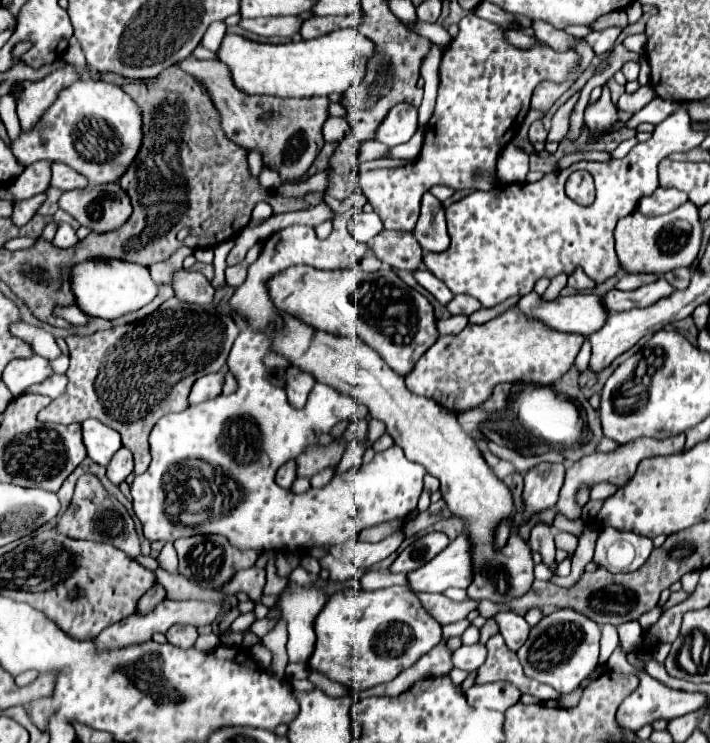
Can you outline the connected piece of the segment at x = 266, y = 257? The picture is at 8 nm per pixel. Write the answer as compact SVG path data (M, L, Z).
M297 224L297 226L283 228L283 230L275 232L273 236L269 236L263 242L263 250L261 250L259 258L249 266L247 280L241 286L235 288L235 294L229 298L227 308L229 308L229 312L233 316L241 318L255 332L275 332L275 330L281 330L283 312L277 310L273 306L273 302L271 302L269 288L267 288L269 278L273 278L277 272L283 272L289 266L297 266L297 264L307 264L307 266L313 266L313 268L329 268L329 270L331 268L355 268L355 266L359 266L359 262L363 260L367 250L369 250L369 244L357 242L349 234L349 230L337 228L325 240L319 240L311 226Z

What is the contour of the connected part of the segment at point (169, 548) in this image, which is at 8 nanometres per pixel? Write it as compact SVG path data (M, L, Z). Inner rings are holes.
M167 542L165 546L163 546L163 550L161 550L161 554L159 554L159 564L161 564L161 568L165 568L165 570L169 570L169 572L177 572L177 552L175 552L175 548L173 548L173 544L171 542Z

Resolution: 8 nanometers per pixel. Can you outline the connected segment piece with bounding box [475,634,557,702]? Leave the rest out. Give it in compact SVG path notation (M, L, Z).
M501 634L491 636L485 646L489 650L489 654L487 654L485 664L477 670L475 684L505 680L505 682L511 682L513 686L517 686L523 694L531 694L531 696L535 696L543 702L549 702L549 700L557 698L557 692L551 686L541 684L537 680L531 680L523 674L523 668L517 660L517 652L513 652L505 646Z

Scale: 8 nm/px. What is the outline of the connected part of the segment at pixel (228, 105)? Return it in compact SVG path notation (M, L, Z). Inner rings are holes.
M189 56L179 66L181 70L193 74L207 86L213 98L213 104L221 114L221 126L229 140L233 140L235 144L247 150L261 150L263 162L279 170L283 176L283 182L291 180L291 176L299 178L301 174L305 174L305 170L309 170L309 144L323 142L321 128L325 120L329 118L329 98L283 100L283 98L273 98L273 96L251 96L237 90L237 86L233 86L229 68L221 64L219 60L197 60ZM269 110L275 110L281 116L263 124L261 114Z

